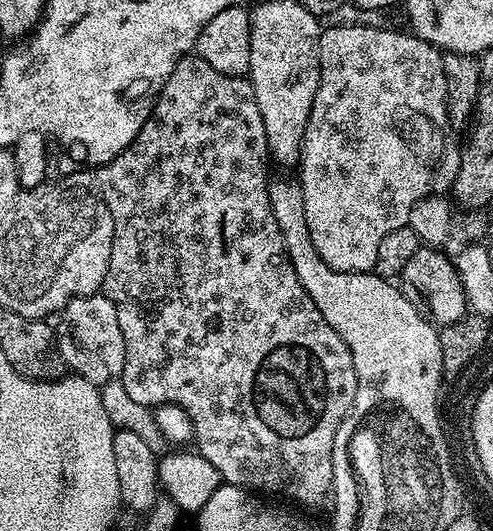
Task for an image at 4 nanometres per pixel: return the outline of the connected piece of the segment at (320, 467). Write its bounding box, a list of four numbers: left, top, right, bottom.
[96,52,358,506]

